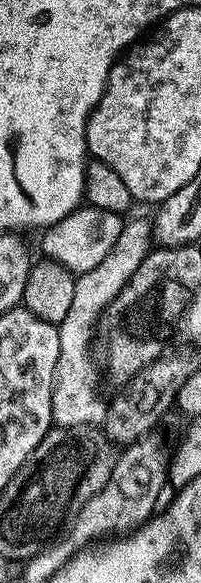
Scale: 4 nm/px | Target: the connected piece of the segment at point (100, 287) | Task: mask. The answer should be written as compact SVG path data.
M147 218L126 220L119 239L111 252L94 269L76 276L74 300L63 321L58 324L59 361L52 391L52 417L58 427L85 427L104 424L108 402L101 397L95 386L101 381L101 371L91 355L91 339L106 308L116 299L135 269L143 265L154 246L153 224Z

